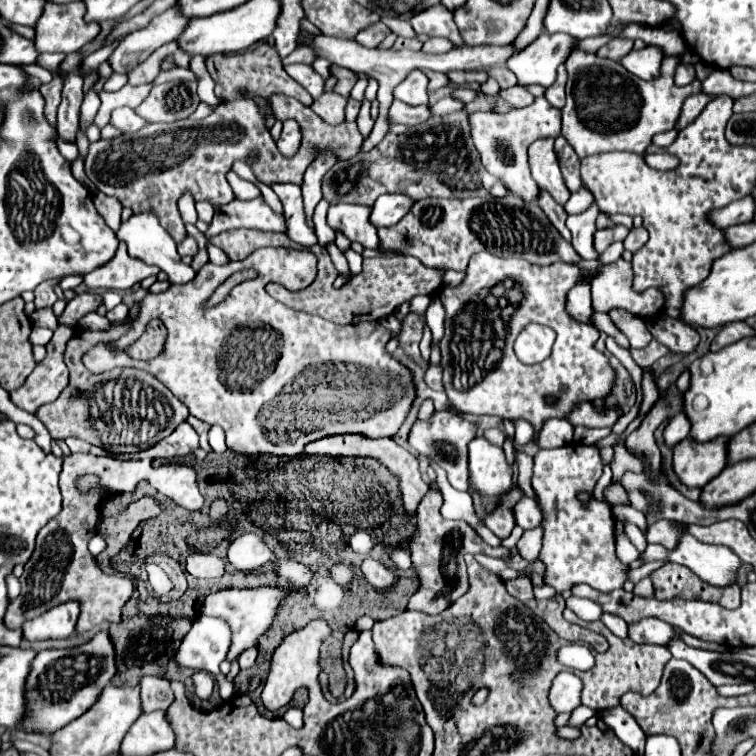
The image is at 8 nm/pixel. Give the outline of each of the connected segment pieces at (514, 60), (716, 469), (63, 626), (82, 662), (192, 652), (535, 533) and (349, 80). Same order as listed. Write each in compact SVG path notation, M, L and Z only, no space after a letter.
M544 32L530 46L514 54L506 66L516 74L520 86L542 84L548 88L556 80L556 68L566 62L576 44L572 36Z
M686 438L674 446L674 472L686 486L706 486L728 464L728 440L710 440L710 444L694 444Z
M66 602L66 604L60 604L60 606L46 610L42 616L32 618L22 626L24 640L36 642L36 640L70 636L76 628L78 612L80 612L78 602Z
M100 630L86 644L74 648L50 648L38 652L32 662L32 672L26 682L26 700L28 700L28 716L24 720L26 732L56 732L70 724L70 720L82 716L94 700L102 694L112 678L116 676L116 660L114 660L114 644L110 640L108 630Z
M198 614L192 622L190 632L184 636L176 662L186 668L206 670L212 676L220 674L220 664L226 660L230 650L232 632L226 620L216 616Z
M538 526L538 528L532 528L532 530L526 530L524 534L522 534L522 538L518 540L518 552L520 552L520 556L524 556L528 562L532 562L532 560L536 560L538 558L538 552L540 552L540 548L542 548L542 534L544 534L544 530L542 530L542 526Z
M332 66L332 74L338 78L336 92L342 94L342 96L350 96L352 86L356 84L356 76L354 76L354 72L344 70L344 68L338 68L338 66Z

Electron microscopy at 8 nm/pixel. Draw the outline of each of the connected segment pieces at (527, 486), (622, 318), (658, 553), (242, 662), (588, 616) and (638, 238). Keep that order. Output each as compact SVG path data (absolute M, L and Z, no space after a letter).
M517 450L514 452L514 456L517 462L518 486L524 492L525 496L536 499L536 494L531 486L532 468L534 464L533 457Z
M612 310L610 316L612 316L612 322L630 340L632 348L646 348L648 346L652 336L650 336L650 330L648 330L648 326L646 326L646 322L642 318L632 316L630 312L624 312L624 310Z
M684 534L682 542L676 550L666 550L660 544L648 544L646 562L668 558L670 562L688 566L700 580L704 580L710 586L726 588L738 584L738 570L742 562L730 548L722 548L716 544L702 544L694 540L694 536Z
M257 647L244 651L238 657L240 669L248 669L253 666L258 655Z
M576 596L568 598L568 600L566 600L566 606L572 608L572 610L576 612L576 616L580 616L580 618L586 620L586 622L596 622L596 620L600 620L602 614L604 614L604 610L602 610L600 606L596 606L596 602L592 600L582 600L582 598L576 598Z
M633 228L624 240L624 248L633 254L643 247L648 240L648 232L645 228Z

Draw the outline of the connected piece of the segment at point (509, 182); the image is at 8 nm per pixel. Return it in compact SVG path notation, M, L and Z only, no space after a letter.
M536 98L536 102L528 108L514 108L508 114L494 114L494 112L474 112L470 116L470 126L472 126L472 138L474 144L482 156L484 168L498 176L510 194L516 194L524 198L526 202L532 202L538 198L538 184L530 176L528 168L528 156L526 150L528 146L538 140L538 138L556 138L560 136L560 122L562 122L562 112L554 108L546 98Z

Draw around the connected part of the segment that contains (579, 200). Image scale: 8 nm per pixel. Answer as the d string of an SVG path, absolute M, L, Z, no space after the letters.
M580 188L578 192L574 192L570 196L570 200L568 200L568 204L564 208L566 208L568 214L580 214L580 212L584 212L592 204L592 200L594 200L594 196L588 190Z

